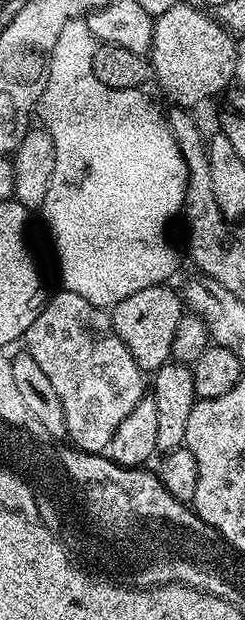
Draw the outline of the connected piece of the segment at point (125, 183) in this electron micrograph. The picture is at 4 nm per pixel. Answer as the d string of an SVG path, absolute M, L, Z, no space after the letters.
M72 17L65 21L65 29L57 37L57 45L53 45L47 65L47 86L43 89L43 97L39 100L38 110L43 111L42 126L53 137L55 164L49 181L49 193L45 193L45 201L41 208L43 219L51 230L51 239L55 242L55 255L59 258L59 275L63 278L62 290L72 291L85 301L104 309L110 309L125 297L137 293L141 289L158 287L166 284L167 279L175 271L175 251L167 240L167 222L171 215L178 216L183 206L183 195L187 191L187 166L183 160L181 149L169 129L164 112L159 112L145 96L136 88L111 88L103 84L94 75L94 53L97 40L90 32L86 18Z

